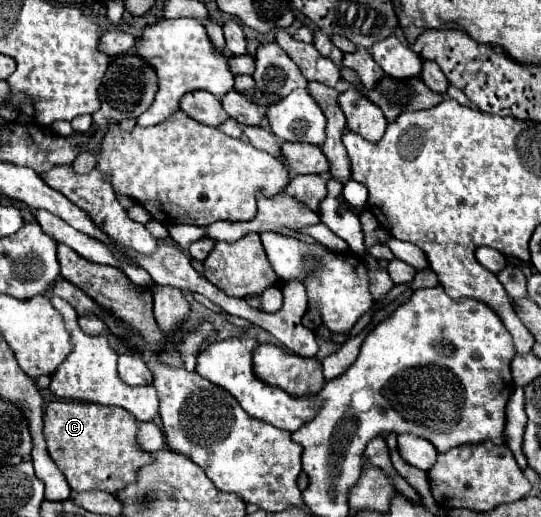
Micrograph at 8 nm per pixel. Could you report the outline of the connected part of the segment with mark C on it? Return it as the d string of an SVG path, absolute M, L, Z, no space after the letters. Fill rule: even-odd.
M51 402L45 410L45 440L47 450L57 468L67 478L71 490L105 490L119 492L131 484L131 476L137 474L141 466L153 462L149 452L137 446L137 426L139 422L117 406L97 406L87 402Z

